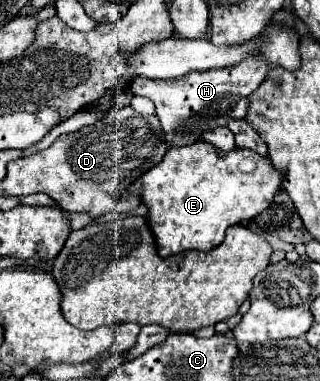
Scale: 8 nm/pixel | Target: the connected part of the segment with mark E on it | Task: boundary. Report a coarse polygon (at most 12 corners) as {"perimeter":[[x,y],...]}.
{"perimeter":[[170,147],[130,185],[158,253],[218,247],[284,171],[240,147]]}

